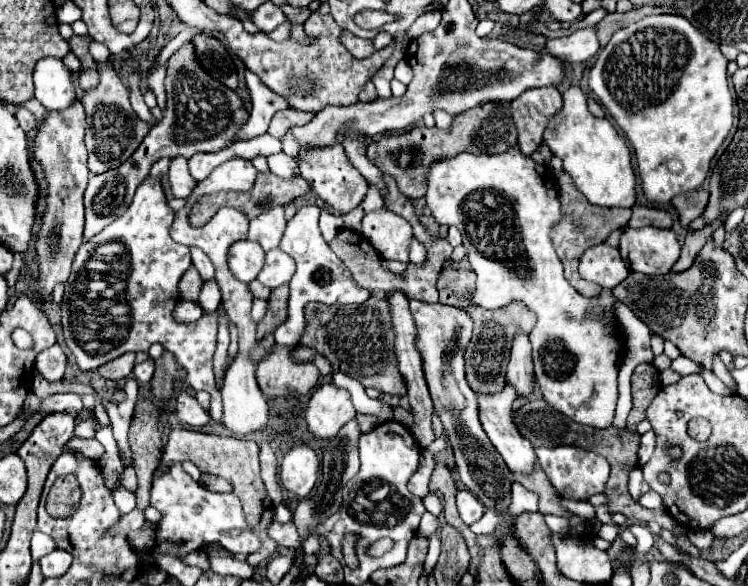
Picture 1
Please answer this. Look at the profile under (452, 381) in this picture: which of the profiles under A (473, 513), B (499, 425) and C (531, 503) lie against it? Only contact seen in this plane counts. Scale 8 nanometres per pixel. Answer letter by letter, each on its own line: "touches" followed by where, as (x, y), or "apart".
A: touches (475, 496)
B: touches (489, 438)
C: touches (509, 495)

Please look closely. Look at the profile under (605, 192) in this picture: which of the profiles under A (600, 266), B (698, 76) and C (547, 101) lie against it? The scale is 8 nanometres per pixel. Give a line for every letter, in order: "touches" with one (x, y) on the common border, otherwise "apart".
A: apart
B: touches (621, 134)
C: touches (552, 116)

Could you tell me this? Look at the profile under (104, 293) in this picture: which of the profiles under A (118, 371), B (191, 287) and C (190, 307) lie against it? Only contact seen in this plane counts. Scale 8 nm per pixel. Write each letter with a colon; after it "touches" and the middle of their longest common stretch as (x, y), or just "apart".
A: touches (116, 358)
B: touches (180, 278)
C: touches (176, 320)

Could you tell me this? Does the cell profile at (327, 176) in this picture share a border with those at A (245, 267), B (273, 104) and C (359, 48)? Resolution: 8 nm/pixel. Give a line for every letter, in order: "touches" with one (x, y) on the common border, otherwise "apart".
A: apart
B: apart
C: apart

